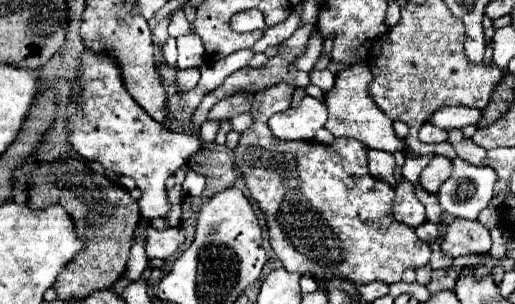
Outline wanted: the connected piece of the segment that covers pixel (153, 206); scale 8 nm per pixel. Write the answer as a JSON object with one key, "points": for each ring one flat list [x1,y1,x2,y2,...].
{"points":[[84,49,82,53,80,77,74,85,72,105,68,109,68,127,72,131,70,143,84,159,98,161,104,169,130,175,136,181,142,191,138,201,140,213,146,219,168,217,172,205,168,201,166,179,202,147,198,137,168,131,164,125,154,121,126,91,116,63,90,49]]}

